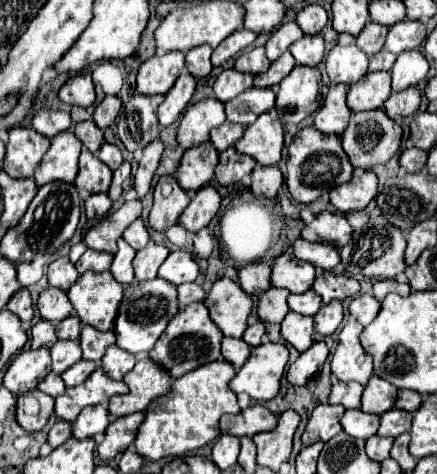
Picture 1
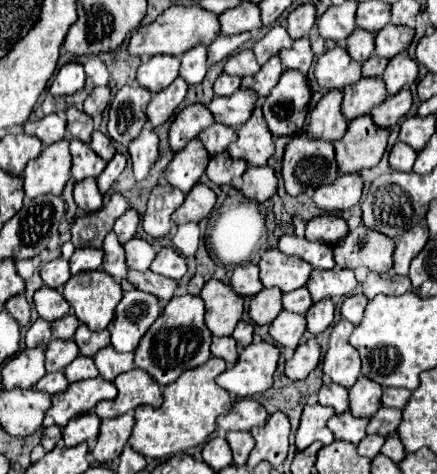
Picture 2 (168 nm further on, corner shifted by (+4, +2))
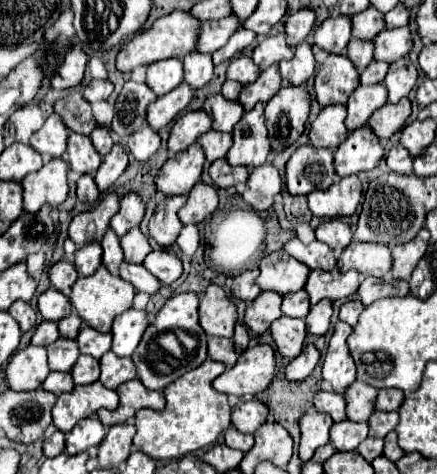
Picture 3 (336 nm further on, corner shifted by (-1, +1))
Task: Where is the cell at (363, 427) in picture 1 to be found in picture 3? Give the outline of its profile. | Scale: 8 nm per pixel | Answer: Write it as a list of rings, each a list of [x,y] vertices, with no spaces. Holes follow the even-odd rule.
[[[340,421],[334,423],[330,429],[330,443],[338,451],[352,451],[368,437],[368,425],[366,423],[352,423],[352,421]]]

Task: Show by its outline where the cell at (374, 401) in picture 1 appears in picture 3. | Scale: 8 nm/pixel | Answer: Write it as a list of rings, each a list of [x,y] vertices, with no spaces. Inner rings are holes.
[[[354,381],[350,389],[346,389],[346,419],[350,421],[368,421],[374,413],[374,401],[378,391],[362,381]]]

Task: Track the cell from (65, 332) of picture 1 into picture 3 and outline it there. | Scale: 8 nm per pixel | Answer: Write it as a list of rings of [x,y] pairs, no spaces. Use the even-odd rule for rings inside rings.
[[[68,315],[58,321],[60,337],[66,337],[66,339],[76,339],[80,327],[82,327],[82,319],[78,315]]]

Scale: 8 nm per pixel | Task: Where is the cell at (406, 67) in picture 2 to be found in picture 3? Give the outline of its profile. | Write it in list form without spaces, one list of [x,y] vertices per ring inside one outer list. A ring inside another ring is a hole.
[[[408,57],[390,63],[388,75],[384,79],[384,85],[388,89],[388,101],[398,103],[402,97],[408,97],[408,93],[416,85],[416,79],[418,79],[418,71]]]

